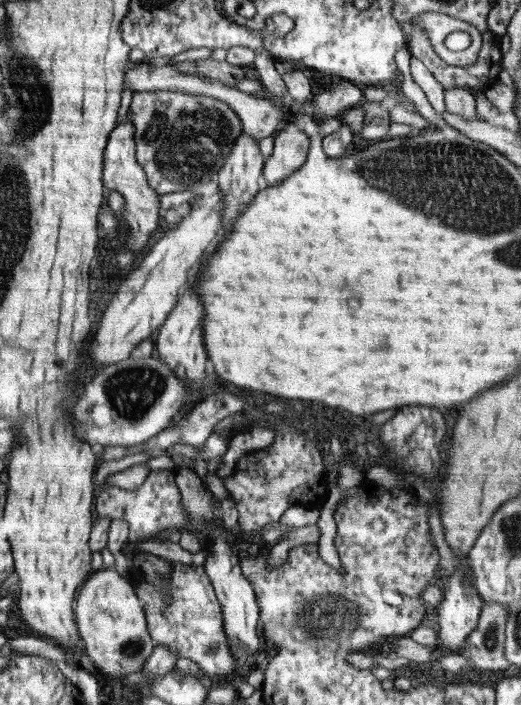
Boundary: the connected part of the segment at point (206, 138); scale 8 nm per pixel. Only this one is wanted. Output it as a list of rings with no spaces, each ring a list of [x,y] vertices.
[[[142,91],[134,92],[128,110],[128,117],[134,121],[134,141],[137,142],[137,160],[146,171],[149,184],[158,194],[184,192],[192,182],[202,184],[202,172],[206,178],[204,184],[216,180],[218,168],[227,161],[229,154],[237,144],[238,137],[244,132],[244,126],[238,114],[226,104],[202,94],[182,94],[178,91]]]

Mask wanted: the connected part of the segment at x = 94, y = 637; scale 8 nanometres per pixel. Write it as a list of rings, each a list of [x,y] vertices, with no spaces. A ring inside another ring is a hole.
[[[116,568],[96,570],[94,576],[86,580],[74,611],[78,634],[82,635],[85,650],[96,669],[121,681],[144,669],[156,644],[149,633],[144,604],[132,583],[120,576]]]

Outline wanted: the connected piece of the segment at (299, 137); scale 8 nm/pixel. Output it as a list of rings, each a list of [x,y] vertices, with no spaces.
[[[292,122],[275,133],[273,152],[265,162],[262,173],[267,186],[278,184],[306,162],[310,136]]]

